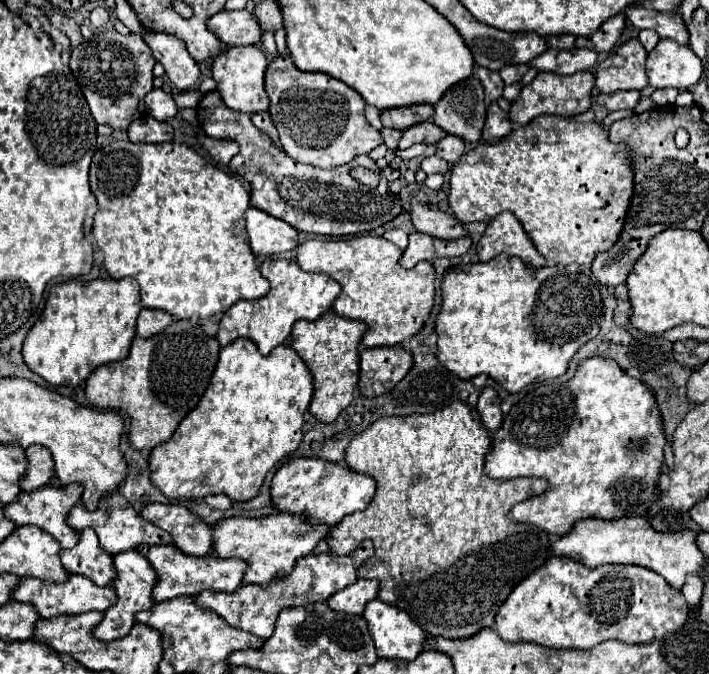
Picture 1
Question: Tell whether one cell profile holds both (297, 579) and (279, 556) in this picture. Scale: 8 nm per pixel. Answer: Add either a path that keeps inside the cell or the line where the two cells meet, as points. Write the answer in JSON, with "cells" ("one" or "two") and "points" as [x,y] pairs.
{"cells":"two","points":[[243,584],[269,584],[273,579],[288,575],[293,570],[297,559],[310,555],[313,552]]}

